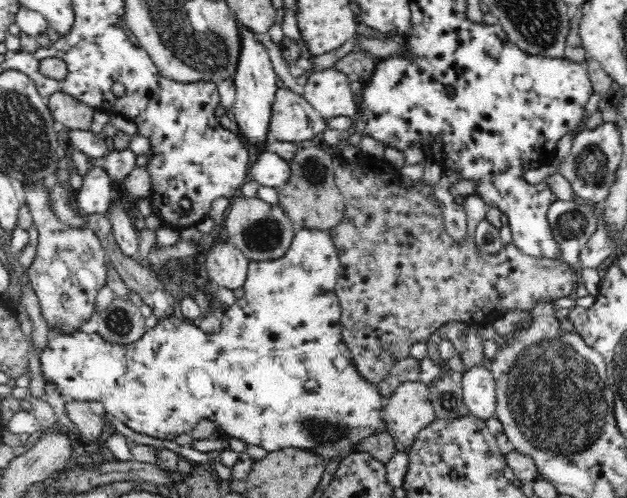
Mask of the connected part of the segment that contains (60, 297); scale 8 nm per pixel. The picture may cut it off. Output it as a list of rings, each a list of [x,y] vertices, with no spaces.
[[[44,184],[24,186],[26,204],[33,215],[33,225],[39,231],[36,257],[30,268],[26,270],[26,274],[29,280],[28,284],[38,296],[42,320],[46,322],[49,330],[58,330],[60,333],[70,335],[80,331],[85,323],[101,311],[96,305],[96,298],[98,291],[107,285],[109,261],[99,237],[90,228],[72,228],[56,218],[48,206],[46,189],[47,186]]]

